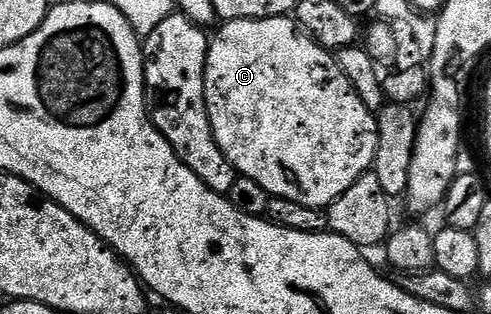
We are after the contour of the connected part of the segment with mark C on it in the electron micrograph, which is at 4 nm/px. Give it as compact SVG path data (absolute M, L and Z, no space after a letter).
M289 16L227 21L221 27L223 29L218 34L213 34L206 56L206 106L220 151L224 151L224 155L241 176L256 179L256 183L260 183L260 187L264 187L264 191L271 197L292 199L292 203L325 210L337 197L344 195L344 191L348 191L348 187L352 187L352 183L356 183L360 175L371 172L378 142L377 116L360 99L360 95L354 90L354 84L346 78L338 65L337 56L331 50L317 45Z

